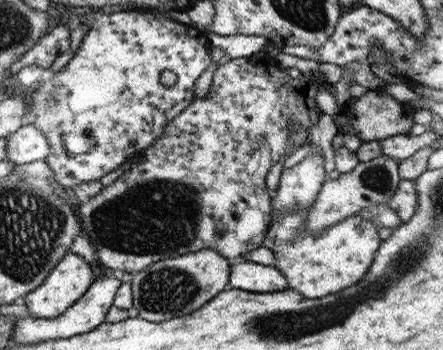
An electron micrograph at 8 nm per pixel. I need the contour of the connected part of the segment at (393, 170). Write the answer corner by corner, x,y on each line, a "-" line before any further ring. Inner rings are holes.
381,155
372,161
360,162
352,172
342,173
336,180
325,181
314,203
309,206
304,231
306,233
322,231
326,227
332,227
332,225
358,214
364,207
372,208
378,202
390,200
401,180
399,162
389,156

